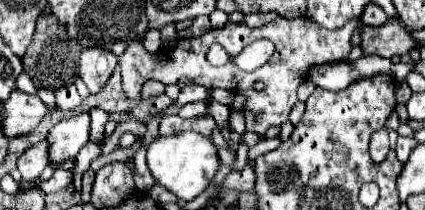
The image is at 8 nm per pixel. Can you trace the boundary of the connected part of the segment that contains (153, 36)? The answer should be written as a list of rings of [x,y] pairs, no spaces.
[[[148,29],[145,36],[141,40],[143,47],[149,52],[157,52],[160,50],[159,44],[161,39],[161,33],[157,29]]]

